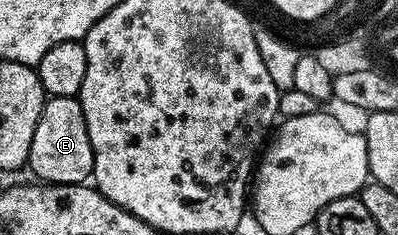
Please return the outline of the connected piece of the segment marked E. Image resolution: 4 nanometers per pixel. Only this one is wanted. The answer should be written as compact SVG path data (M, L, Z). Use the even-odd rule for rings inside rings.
M73 95L68 97L50 97L42 106L40 121L36 121L36 133L32 133L32 149L28 171L35 180L46 185L82 185L94 174L94 150L92 141L88 141L88 125L84 121L84 109Z

